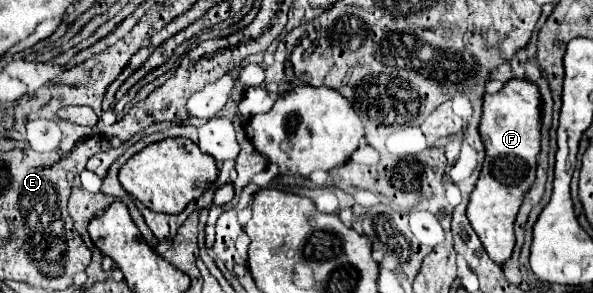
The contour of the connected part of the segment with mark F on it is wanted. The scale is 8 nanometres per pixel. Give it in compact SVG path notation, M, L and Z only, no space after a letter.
M512 78L502 90L482 98L482 118L478 126L486 158L480 178L470 194L468 220L484 250L496 264L504 264L514 248L514 220L524 194L536 178L536 156L540 152L540 92L538 86Z

